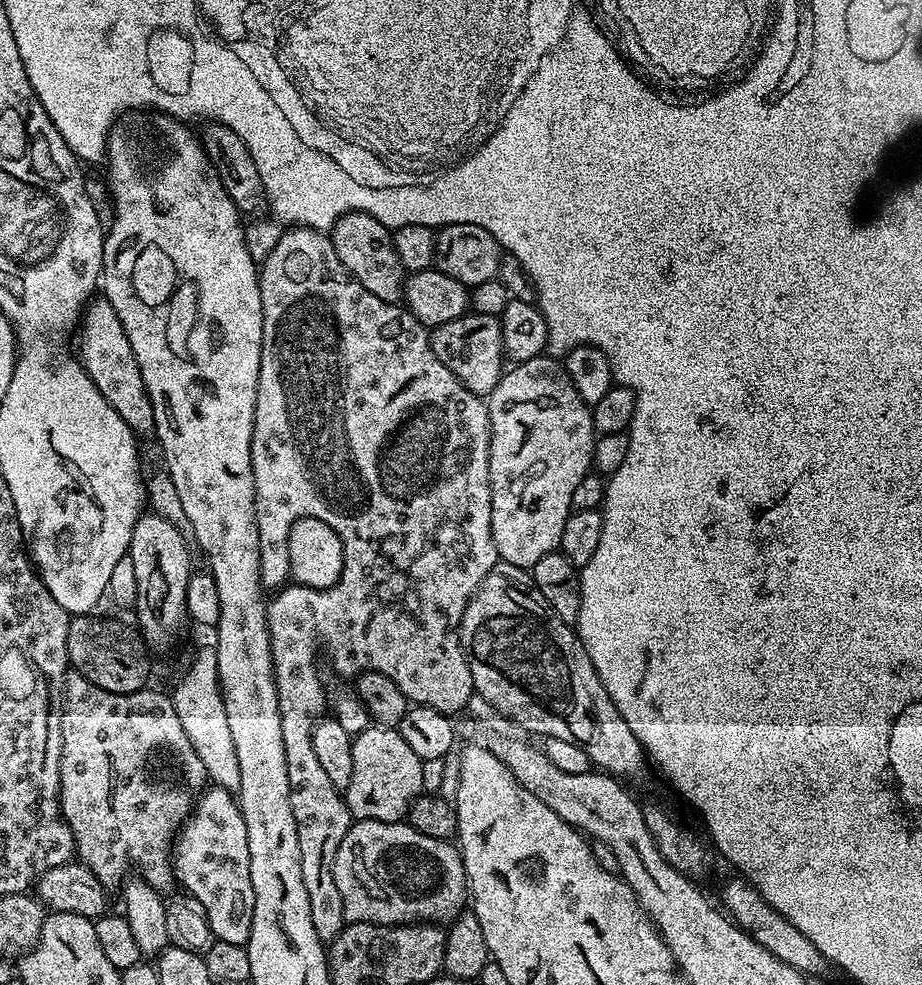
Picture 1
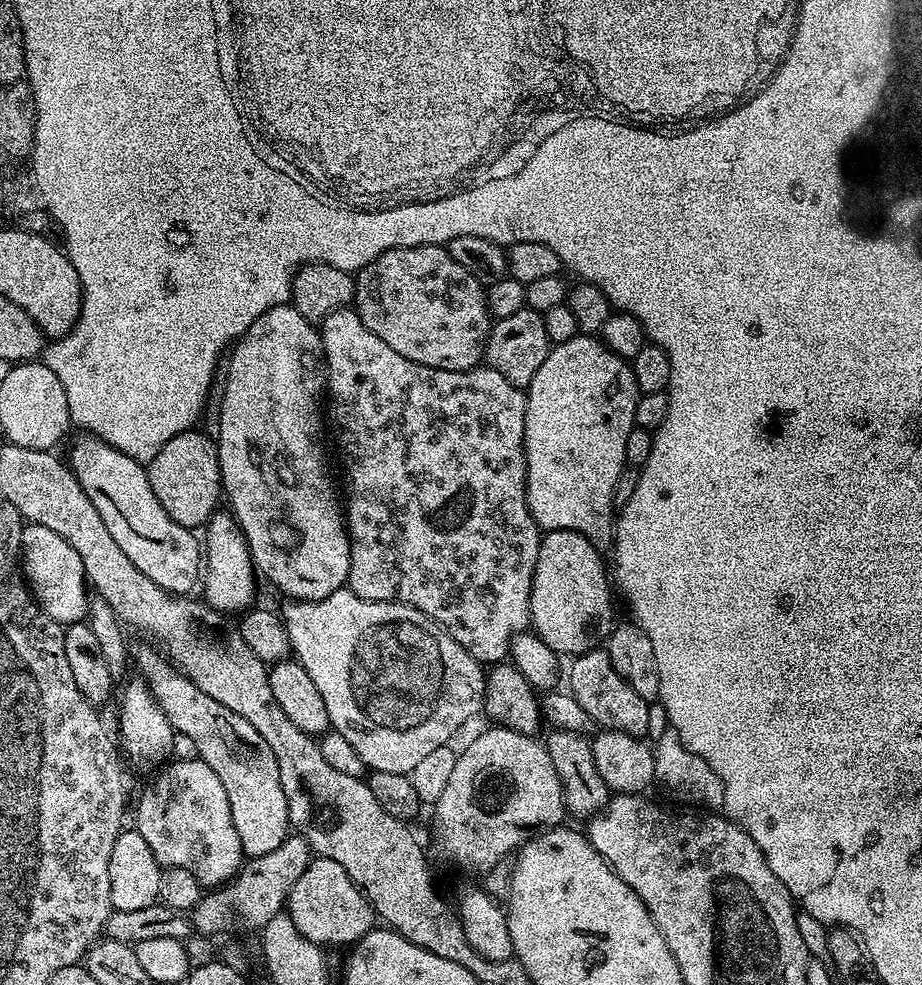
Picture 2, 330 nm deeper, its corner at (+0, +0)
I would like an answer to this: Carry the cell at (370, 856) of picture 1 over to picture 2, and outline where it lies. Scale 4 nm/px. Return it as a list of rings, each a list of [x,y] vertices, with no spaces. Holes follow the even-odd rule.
[[[316,856],[310,860],[305,873],[298,878],[294,888],[290,890],[286,913],[297,930],[310,942],[319,946],[355,945],[357,940],[372,931],[378,920],[372,910],[371,902],[352,881],[350,874],[346,874],[346,870],[338,866],[338,862],[325,856]]]

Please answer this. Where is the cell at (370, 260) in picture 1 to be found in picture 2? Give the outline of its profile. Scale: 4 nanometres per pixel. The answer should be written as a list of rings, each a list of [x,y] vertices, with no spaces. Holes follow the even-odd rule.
[[[423,244],[417,248],[395,248],[389,252],[383,252],[374,262],[370,262],[359,272],[355,273],[356,281],[356,299],[354,301],[354,310],[362,318],[366,330],[374,330],[386,346],[391,346],[393,350],[398,350],[402,358],[410,358],[410,362],[418,362],[422,366],[434,366],[434,370],[470,370],[471,368],[481,367],[484,360],[484,343],[488,341],[488,329],[492,327],[494,320],[488,311],[488,297],[485,289],[482,287],[480,280],[474,278],[474,274],[468,273],[460,263],[454,262],[450,258],[447,247],[439,244]]]

